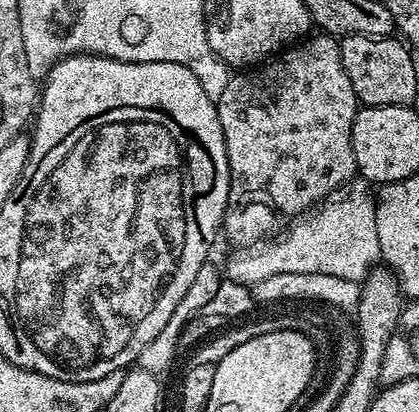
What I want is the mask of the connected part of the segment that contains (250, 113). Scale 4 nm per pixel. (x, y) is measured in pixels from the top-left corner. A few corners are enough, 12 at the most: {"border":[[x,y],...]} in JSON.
{"border":[[325,33],[216,100],[224,235],[277,236],[358,170]]}

